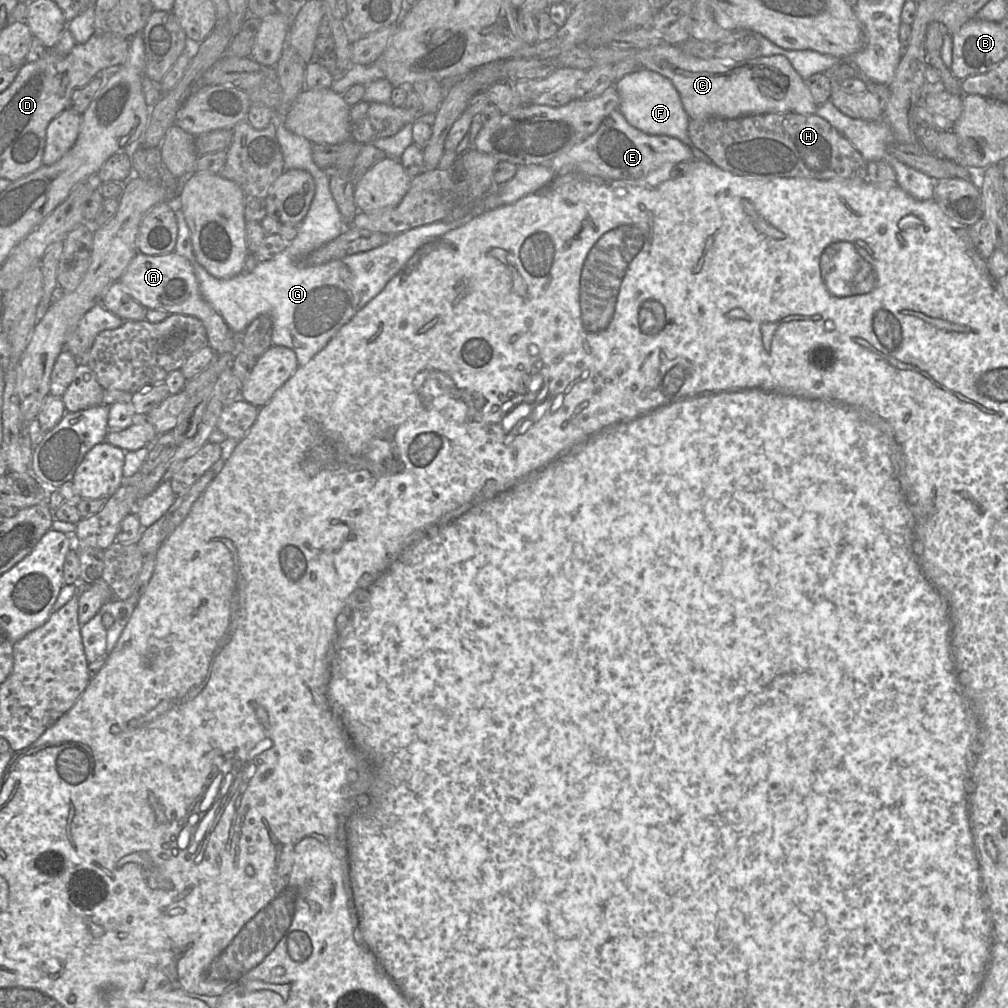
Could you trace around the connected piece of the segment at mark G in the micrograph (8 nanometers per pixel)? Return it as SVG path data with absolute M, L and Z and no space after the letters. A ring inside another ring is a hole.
M284 123L278 124L277 139L283 154L285 170L305 170L311 174L315 182L315 194L310 208L298 224L297 235L289 242L287 248L274 258L258 263L248 274L239 273L226 279L216 278L198 263L193 252L189 227L181 208L177 208L174 210L178 225L174 252L192 264L201 297L223 317L233 333L242 334L257 316L267 314L273 323L272 345L291 348L296 354L299 366L306 364L323 349L344 325L379 295L426 242L465 225L486 211L518 201L539 190L556 176L549 164L518 166L512 179L494 186L483 199L468 208L458 219L417 226L392 236L387 243L377 248L324 264L305 266L300 262L302 258L337 238L347 225L331 194L330 174L316 166L312 159L313 143L303 136L290 132Z

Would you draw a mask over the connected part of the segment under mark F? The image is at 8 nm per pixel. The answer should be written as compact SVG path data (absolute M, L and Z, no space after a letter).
M638 69L624 75L615 84L620 97L619 110L633 127L650 135L667 135L679 139L692 151L695 159L711 162L710 158L695 147L688 134L690 118L673 83L662 74Z

